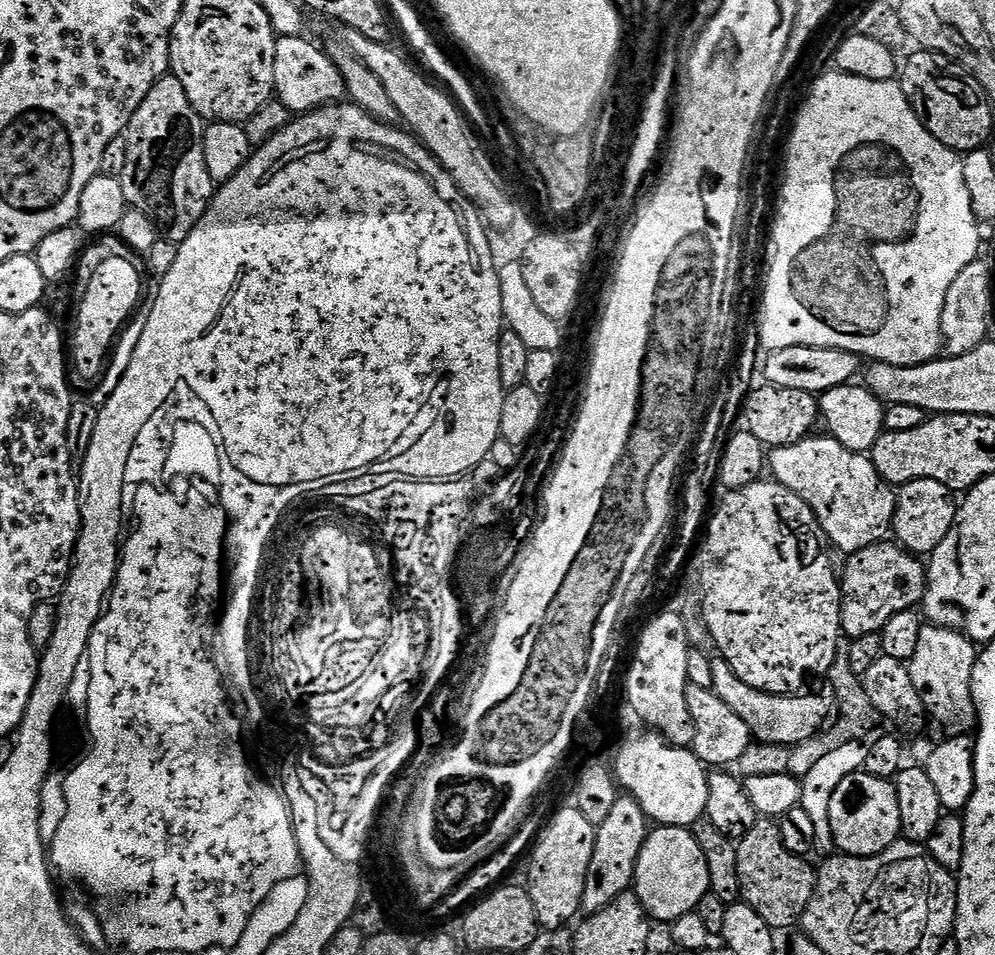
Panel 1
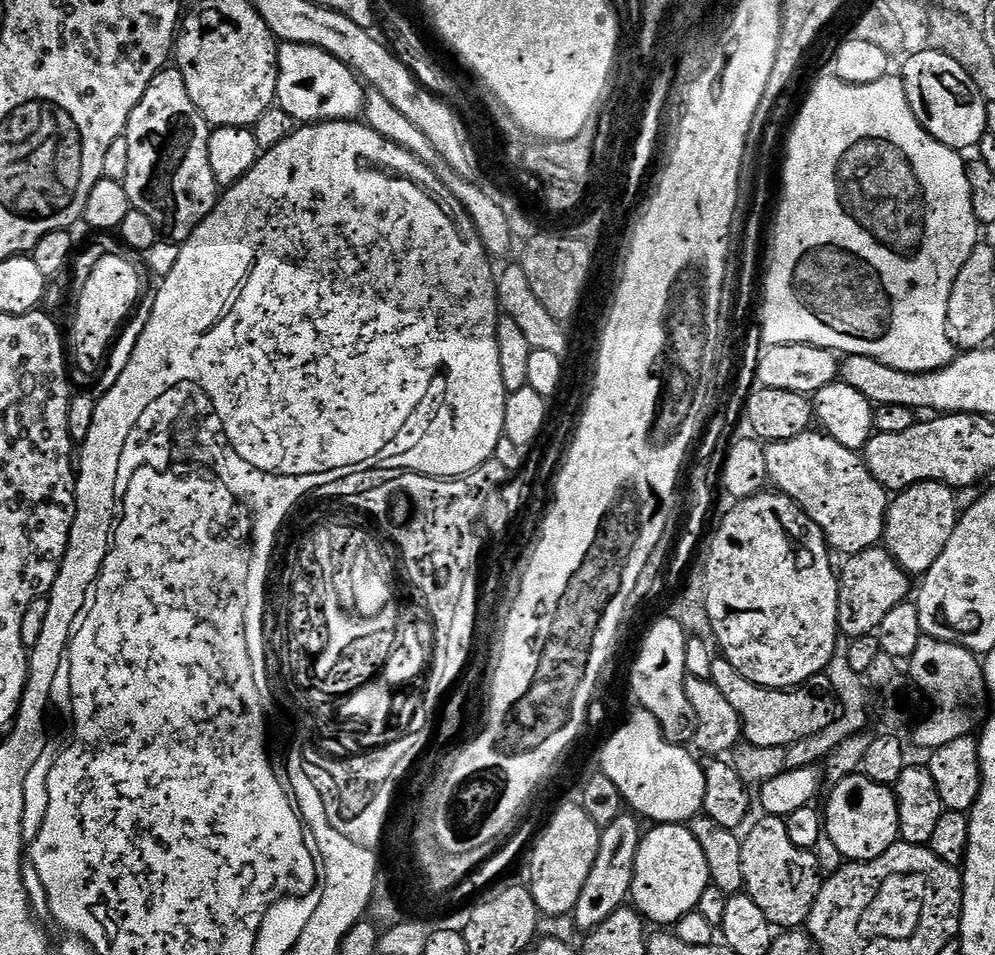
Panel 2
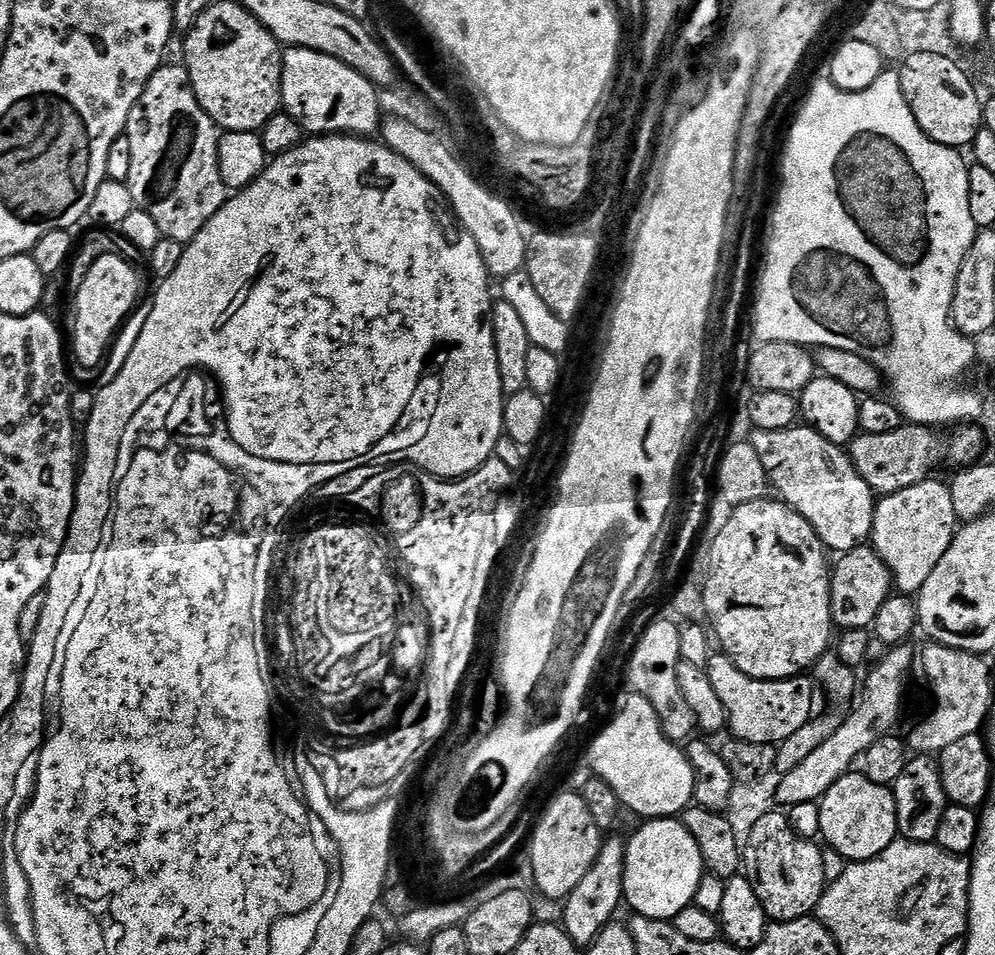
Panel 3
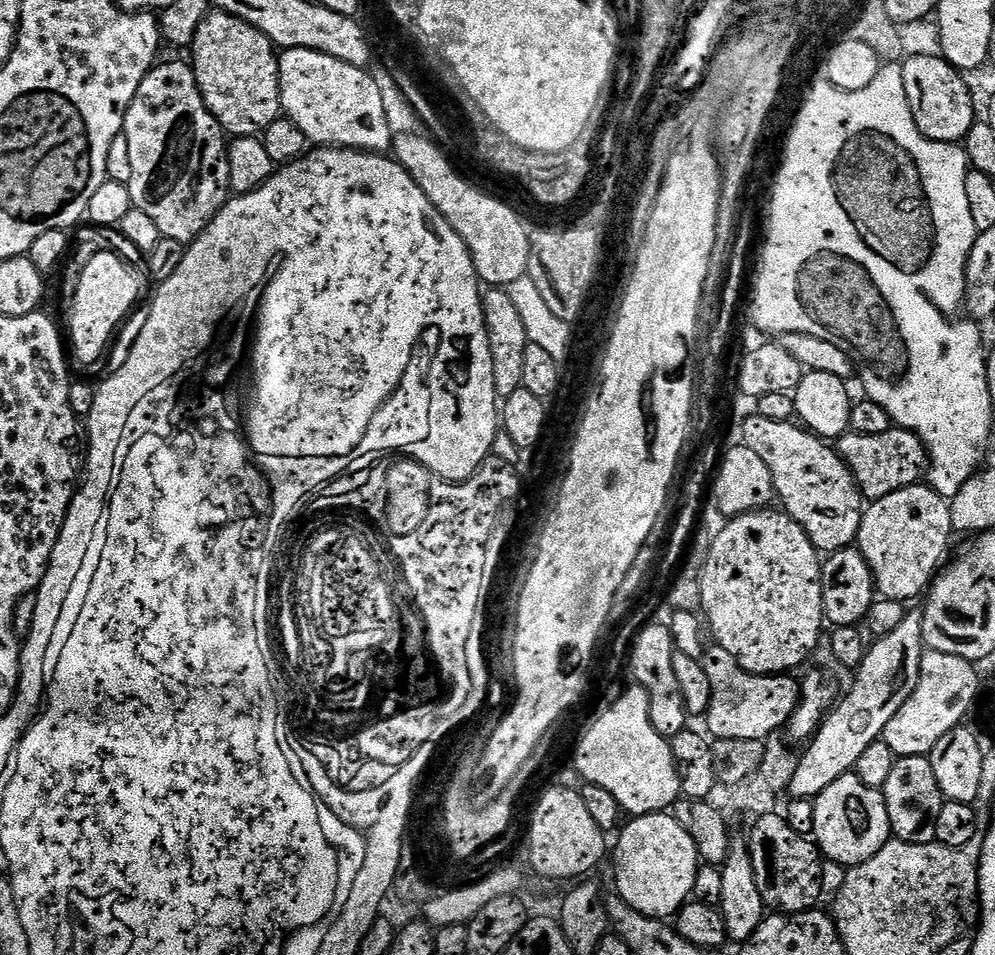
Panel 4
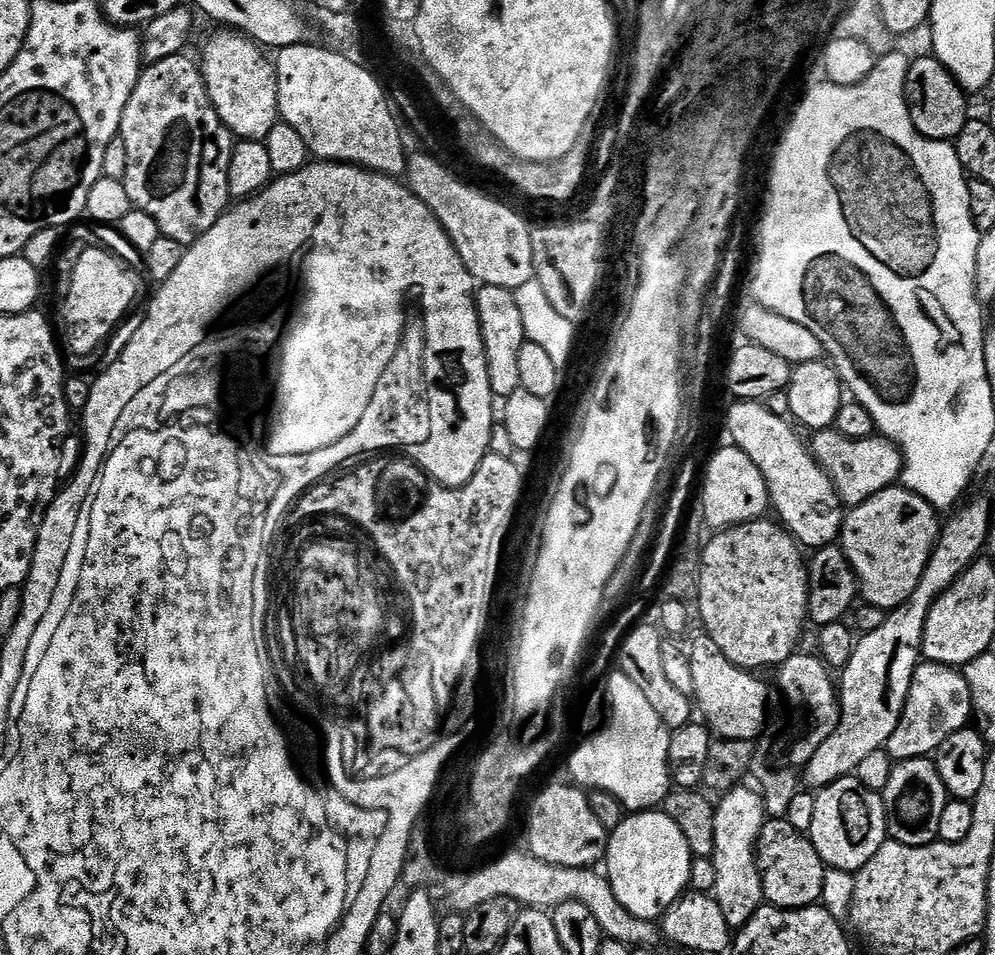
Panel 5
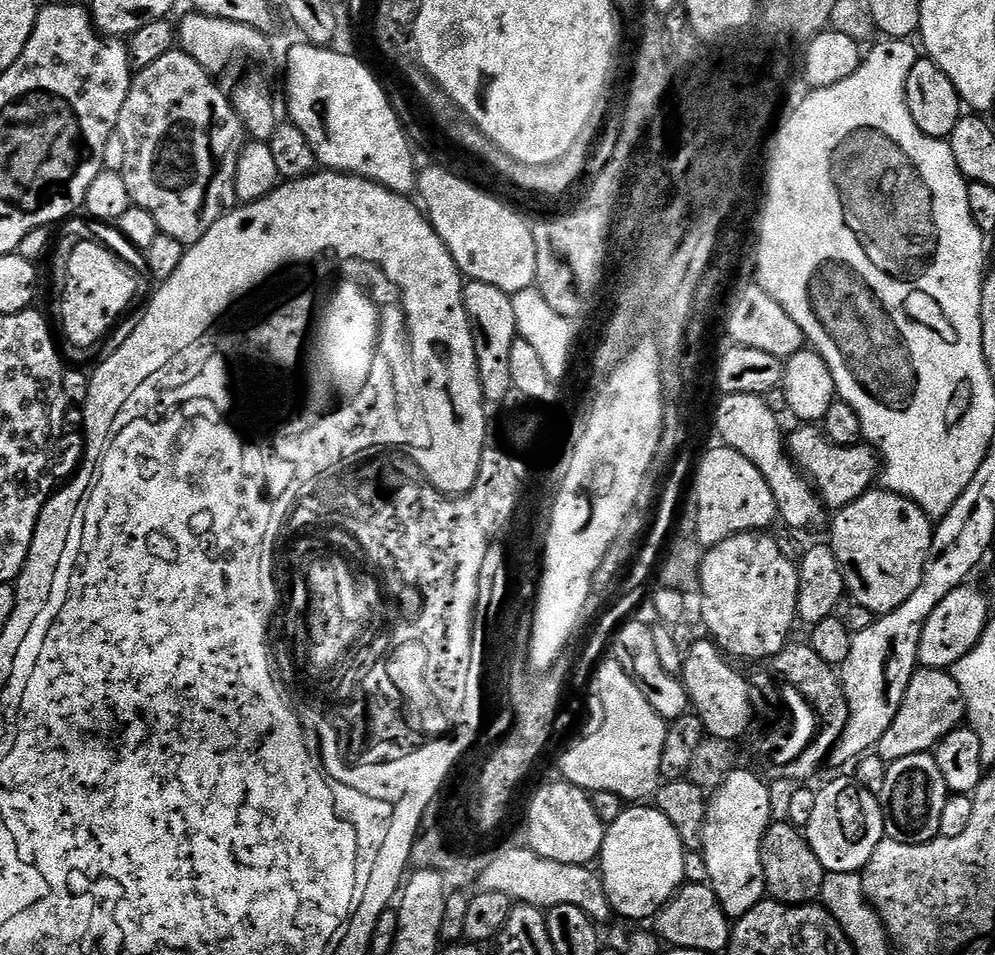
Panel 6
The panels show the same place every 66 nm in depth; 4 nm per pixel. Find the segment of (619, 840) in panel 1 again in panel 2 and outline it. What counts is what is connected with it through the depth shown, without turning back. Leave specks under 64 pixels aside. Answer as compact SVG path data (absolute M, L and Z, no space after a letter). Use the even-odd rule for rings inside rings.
M621 814L610 826L602 829L598 858L594 862L594 870L590 870L590 878L586 878L586 886L582 886L582 894L578 894L576 909L571 919L583 930L597 928L610 914L625 907L634 882L634 862L640 849L642 839L641 821L632 814Z

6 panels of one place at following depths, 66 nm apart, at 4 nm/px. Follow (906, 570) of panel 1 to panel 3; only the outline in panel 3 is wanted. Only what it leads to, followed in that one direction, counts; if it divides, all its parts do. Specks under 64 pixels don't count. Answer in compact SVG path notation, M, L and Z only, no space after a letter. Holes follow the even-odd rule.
M860 545L843 553L831 571L831 616L833 625L841 631L869 629L878 610L892 594L894 585L889 568L870 546Z

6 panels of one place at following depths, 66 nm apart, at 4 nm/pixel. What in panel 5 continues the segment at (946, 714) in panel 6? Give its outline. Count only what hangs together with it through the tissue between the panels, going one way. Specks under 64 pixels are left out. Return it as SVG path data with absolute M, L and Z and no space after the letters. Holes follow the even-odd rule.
M920 662L912 676L912 685L904 713L900 715L894 734L890 734L886 751L893 761L931 757L937 748L958 730L969 727L974 716L973 685L951 664Z

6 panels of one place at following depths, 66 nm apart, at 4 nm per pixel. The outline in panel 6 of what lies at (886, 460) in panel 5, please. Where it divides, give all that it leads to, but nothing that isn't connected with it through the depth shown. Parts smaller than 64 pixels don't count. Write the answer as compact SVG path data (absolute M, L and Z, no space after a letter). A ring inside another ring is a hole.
M808 422L796 428L786 440L786 448L797 468L812 481L821 501L832 510L850 506L862 494L866 494L877 483L878 473L882 464L877 453L867 443L859 442L852 445L838 445L829 440L815 423Z

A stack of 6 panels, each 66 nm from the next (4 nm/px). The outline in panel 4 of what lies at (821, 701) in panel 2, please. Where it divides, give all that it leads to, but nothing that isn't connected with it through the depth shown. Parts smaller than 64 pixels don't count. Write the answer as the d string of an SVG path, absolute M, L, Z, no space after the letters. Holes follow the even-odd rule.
M710 646L703 649L702 663L706 678L710 678L712 701L706 713L707 731L716 740L750 738L767 741L788 723L800 705L801 685L788 674L759 676L748 672L730 653L722 647Z

